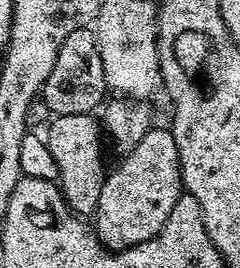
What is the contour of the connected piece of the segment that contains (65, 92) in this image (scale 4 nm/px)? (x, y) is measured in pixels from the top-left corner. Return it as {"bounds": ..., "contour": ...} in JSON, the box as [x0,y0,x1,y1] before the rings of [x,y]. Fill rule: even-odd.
{"bounds":[42,27,106,117],"contour":[[[88,27],[70,31],[66,43],[62,43],[62,51],[58,51],[54,71],[50,71],[50,79],[46,79],[42,90],[49,114],[57,117],[83,113],[95,114],[105,104],[104,93],[106,94],[106,86],[102,71],[102,55],[98,51],[95,32]]]}

